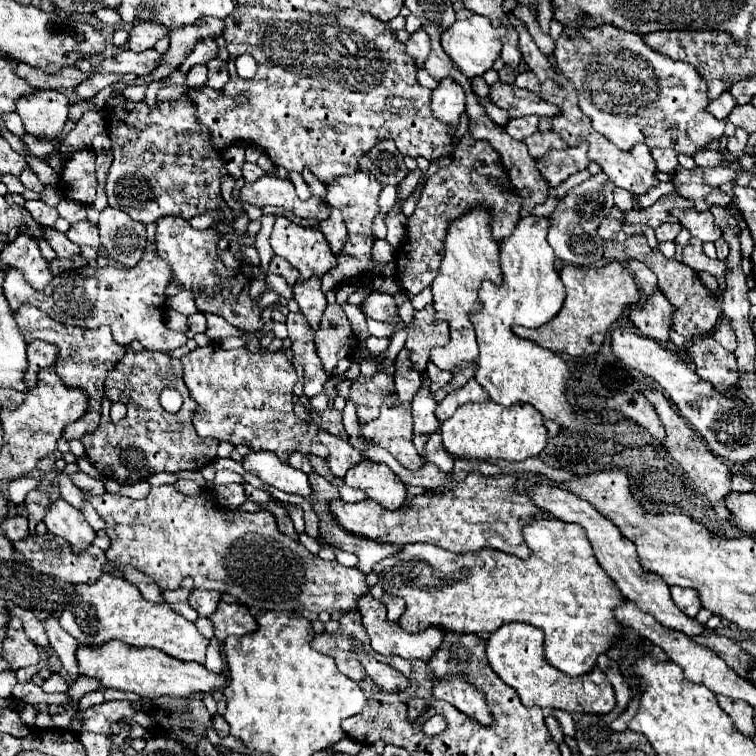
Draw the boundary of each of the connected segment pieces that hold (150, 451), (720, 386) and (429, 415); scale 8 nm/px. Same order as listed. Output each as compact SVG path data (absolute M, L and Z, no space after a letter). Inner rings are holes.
M127 348L123 360L107 374L105 378L105 396L103 396L103 414L101 414L101 424L93 434L83 436L83 446L89 462L101 472L101 478L111 478L123 484L135 484L141 480L147 480L149 476L157 472L181 472L181 470L201 470L205 464L213 462L217 458L217 440L203 440L197 436L193 430L193 412L195 412L195 402L183 382L183 368L181 362L167 352L133 352ZM163 388L177 390L183 396L183 406L177 414L169 414L161 408L159 404L159 394ZM113 402L123 402L127 406L127 416L119 422L109 420L109 406Z
M701 336L691 342L685 350L689 360L701 378L711 382L721 392L731 392L737 384L737 364L735 354L717 344L711 336Z
M423 372L423 386L415 394L411 406L413 406L413 420L415 420L415 434L433 434L439 430L439 420L435 416L437 402L433 400L431 392L427 390L427 374Z

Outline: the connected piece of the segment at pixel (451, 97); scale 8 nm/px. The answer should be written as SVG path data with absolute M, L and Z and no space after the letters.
M453 78L439 80L437 88L431 90L431 110L433 116L449 126L459 124L459 114L465 110L465 90Z

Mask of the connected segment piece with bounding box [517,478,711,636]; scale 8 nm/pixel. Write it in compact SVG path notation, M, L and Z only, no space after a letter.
M523 478L517 482L517 490L521 492L529 492L529 496L537 502L539 508L543 510L549 510L549 514L553 514L557 520L565 520L565 522L575 522L579 526L585 528L587 532L587 538L595 550L595 556L599 560L599 566L611 576L611 580L617 584L617 588L621 590L621 594L635 602L639 610L643 612L649 612L659 624L663 624L665 628L673 628L673 630L679 630L687 636L709 636L711 630L707 630L703 624L699 624L697 620L685 616L671 600L671 594L669 594L669 586L665 582L661 582L661 578L657 574L651 574L651 572L645 572L639 564L639 558L637 558L637 552L635 552L635 546L633 542L625 540L623 534L619 532L619 528L609 522L605 516L601 516L587 500L581 500L579 496L567 492L567 490L561 490L557 486L533 486L533 484L527 484Z

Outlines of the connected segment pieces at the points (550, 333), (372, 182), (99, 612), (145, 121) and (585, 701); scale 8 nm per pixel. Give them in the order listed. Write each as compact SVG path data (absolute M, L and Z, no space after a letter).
M609 262L603 268L577 268L566 265L559 271L559 275L566 288L565 304L561 312L539 330L513 328L513 332L557 354L569 356L595 354L601 348L609 326L621 316L625 306L639 302L639 288L629 270L619 262Z
M357 170L351 176L339 176L333 182L327 184L327 204L331 208L341 210L345 226L349 230L347 236L347 244L343 248L343 252L339 254L339 266L329 270L323 278L321 278L321 290L329 292L339 284L345 284L349 278L361 278L373 272L383 272L383 276L395 276L395 264L373 264L371 262L371 246L373 246L373 238L371 238L371 224L373 218L379 212L379 192L381 192L381 184L373 178L373 174L361 172Z
M101 574L95 584L77 584L77 598L65 608L59 624L83 646L101 646L109 640L121 640L137 648L159 648L161 652L185 660L205 662L205 650L209 640L201 636L193 622L181 618L165 604L149 602L141 592L127 580L115 574Z
M187 88L187 92L183 94L183 98L181 98L179 102L161 102L157 108L149 108L149 106L143 104L143 102L139 102L139 104L127 102L121 94L115 94L115 96L111 96L111 98L107 100L105 112L109 114L109 116L107 116L107 118L109 118L109 120L107 120L107 122L109 122L109 138L111 138L111 144L113 144L113 164L111 164L109 172L107 172L107 198L109 198L109 206L119 208L119 210L125 210L125 214L129 214L135 222L151 224L151 222L157 222L157 220L163 218L163 216L181 216L181 218L185 218L185 220L191 220L191 218L195 218L195 216L199 216L199 214L205 214L207 210L219 210L219 212L223 214L223 218L233 220L233 212L231 212L231 208L225 204L225 200L223 200L223 196L221 196L221 190L219 190L221 180L223 180L225 176L229 176L229 174L227 174L227 170L225 170L225 166L223 166L223 162L221 162L221 154L211 148L205 130L203 130L201 124L197 122L195 106L189 102L189 90L193 90L193 88Z
M505 624L493 632L487 640L487 660L493 672L519 694L527 708L557 708L569 714L607 714L615 708L613 686L607 682L607 676L599 668L579 678L567 676L553 668L545 660L543 631L529 624Z

